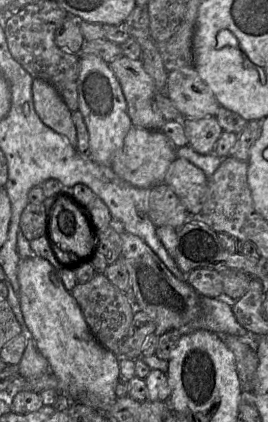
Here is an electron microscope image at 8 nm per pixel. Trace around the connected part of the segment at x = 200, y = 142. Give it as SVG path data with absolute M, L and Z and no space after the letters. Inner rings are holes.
M215 116L202 119L182 118L188 145L200 154L213 152L216 141L224 131Z

